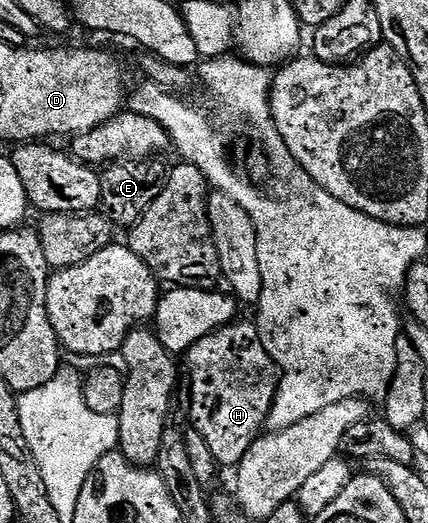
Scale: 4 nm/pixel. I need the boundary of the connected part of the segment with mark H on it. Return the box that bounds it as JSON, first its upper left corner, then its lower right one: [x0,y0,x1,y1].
[186,319,278,469]

